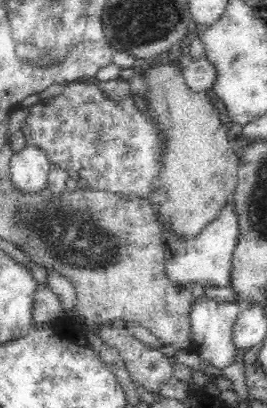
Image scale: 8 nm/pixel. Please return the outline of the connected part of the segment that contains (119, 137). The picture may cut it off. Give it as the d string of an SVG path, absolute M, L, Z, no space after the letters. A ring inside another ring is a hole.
M73 82L59 87L59 91L49 99L41 99L29 107L29 114L20 130L24 133L26 144L37 145L47 154L52 165L58 165L84 180L91 189L117 193L125 198L148 199L164 144L155 141L157 133L151 133L151 125L147 125L137 104L135 96L113 101L105 96L97 83Z

